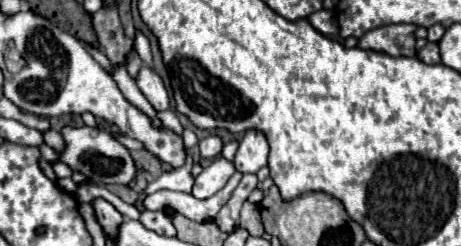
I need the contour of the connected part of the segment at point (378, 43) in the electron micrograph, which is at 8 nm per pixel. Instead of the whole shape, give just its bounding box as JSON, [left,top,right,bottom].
[358,24,416,56]

